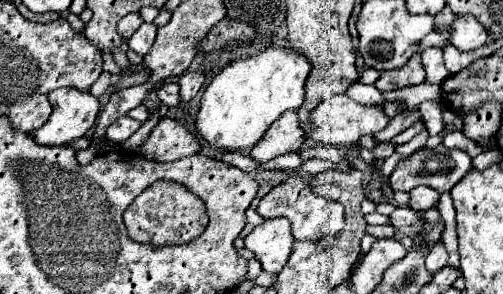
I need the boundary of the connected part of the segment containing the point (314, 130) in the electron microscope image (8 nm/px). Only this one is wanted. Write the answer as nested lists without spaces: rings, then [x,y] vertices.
[[[337,94],[337,96],[321,100],[311,110],[305,138],[313,140],[313,142],[321,142],[321,144],[335,144],[335,146],[349,148],[349,146],[357,144],[357,140],[363,134],[375,134],[375,132],[383,130],[387,126],[387,122],[389,122],[389,118],[381,106],[363,106],[363,104],[357,104],[355,100],[351,100],[343,94]]]

